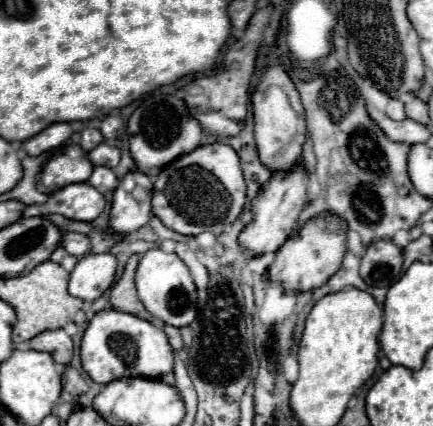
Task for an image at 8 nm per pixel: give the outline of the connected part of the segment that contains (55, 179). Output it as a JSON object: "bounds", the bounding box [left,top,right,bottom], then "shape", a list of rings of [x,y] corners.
{"bounds":[37,145,93,193],"shape":[[[67,145],[57,151],[37,175],[37,189],[41,193],[53,193],[71,183],[83,183],[89,179],[93,165],[87,153],[79,145]]]}

